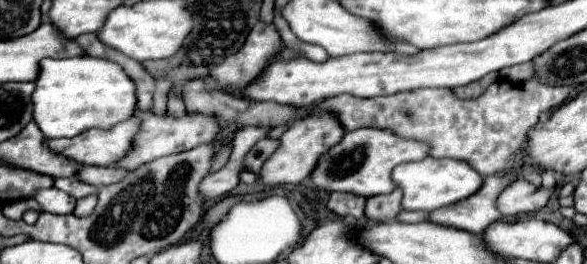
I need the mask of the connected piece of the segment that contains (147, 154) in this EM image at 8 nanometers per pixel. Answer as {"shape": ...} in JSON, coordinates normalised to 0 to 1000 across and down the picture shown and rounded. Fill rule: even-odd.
{"shape":[[[281,424],[274,439],[271,432],[254,432],[240,470],[240,500],[230,515],[230,561],[210,606],[203,606],[199,629],[230,644],[230,636],[237,636],[237,621],[257,614],[264,598],[288,591],[288,583],[305,583],[305,576],[325,568],[339,545],[353,545],[370,515],[373,477],[376,470],[373,470],[373,455],[366,455],[366,439],[346,439],[342,424],[315,424],[312,439],[295,439],[288,424]],[[312,538],[315,538],[315,561],[312,561]]]}

